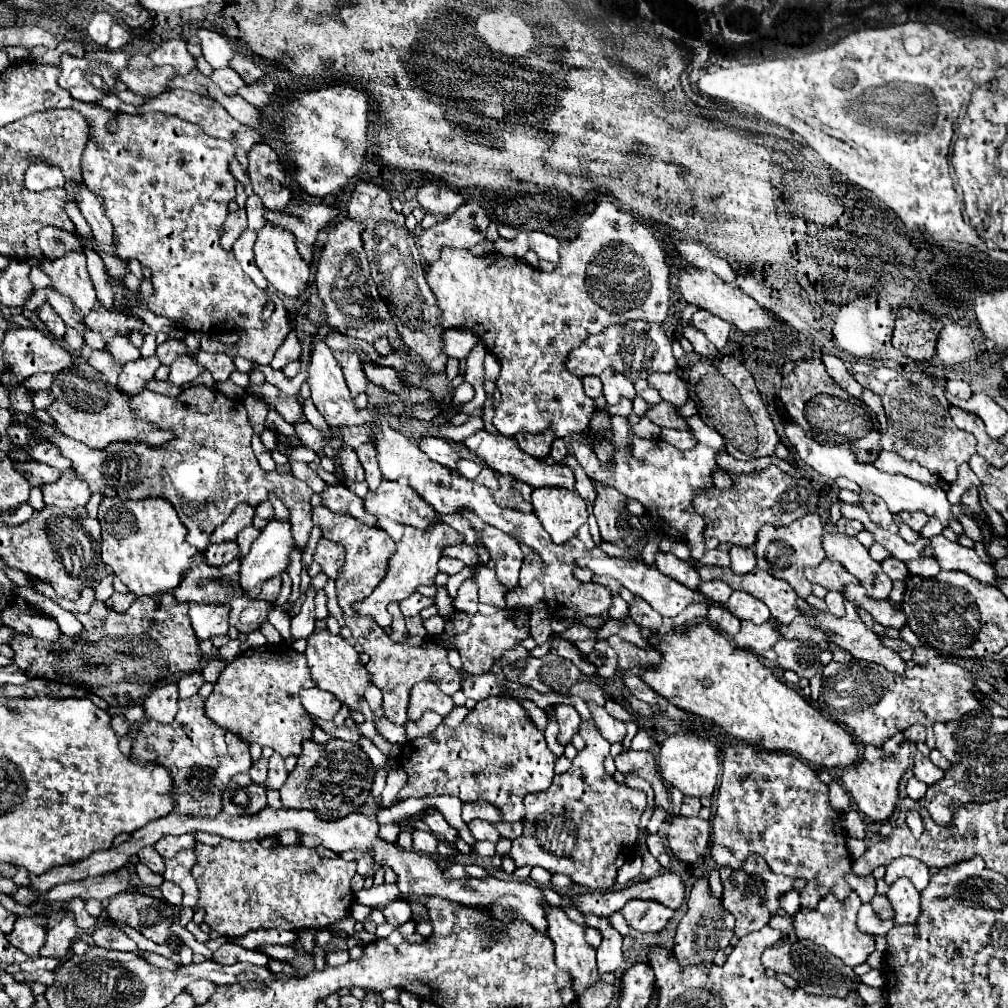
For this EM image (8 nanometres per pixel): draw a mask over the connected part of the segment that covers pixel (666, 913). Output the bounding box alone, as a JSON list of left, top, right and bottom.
[621,899,675,933]

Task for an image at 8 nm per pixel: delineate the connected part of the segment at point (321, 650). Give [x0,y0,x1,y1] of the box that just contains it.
[305,627,371,709]

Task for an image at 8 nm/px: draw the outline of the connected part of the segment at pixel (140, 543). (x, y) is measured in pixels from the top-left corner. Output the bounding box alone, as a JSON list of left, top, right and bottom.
[99,497,199,595]

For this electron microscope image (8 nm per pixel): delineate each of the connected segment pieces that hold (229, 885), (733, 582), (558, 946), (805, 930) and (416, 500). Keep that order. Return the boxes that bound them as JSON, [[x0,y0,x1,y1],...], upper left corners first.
[[191,839,355,937],[689,561,809,623],[545,903,597,997],[793,891,875,967],[363,481,437,529]]

